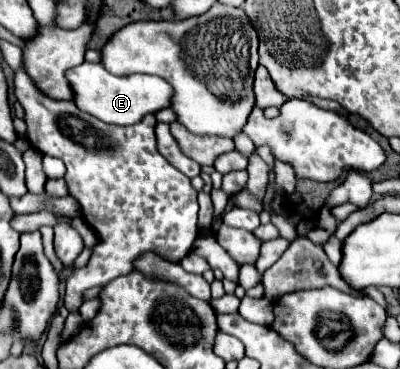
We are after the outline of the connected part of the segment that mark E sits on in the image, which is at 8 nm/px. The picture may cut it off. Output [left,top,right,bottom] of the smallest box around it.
[68,62,174,126]

